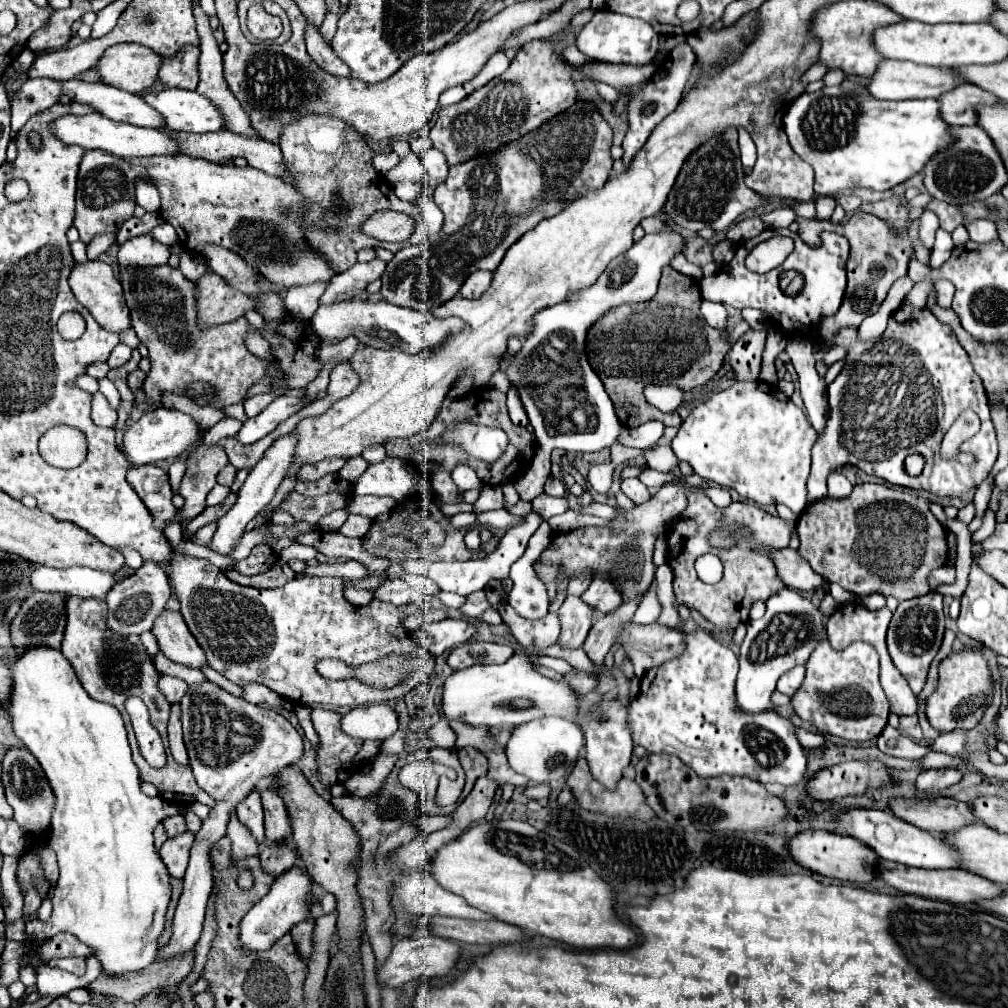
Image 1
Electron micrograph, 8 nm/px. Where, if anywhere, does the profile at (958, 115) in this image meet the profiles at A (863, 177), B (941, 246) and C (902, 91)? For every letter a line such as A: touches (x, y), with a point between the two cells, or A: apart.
A: touches (940, 114)
B: apart
C: touches (949, 89)

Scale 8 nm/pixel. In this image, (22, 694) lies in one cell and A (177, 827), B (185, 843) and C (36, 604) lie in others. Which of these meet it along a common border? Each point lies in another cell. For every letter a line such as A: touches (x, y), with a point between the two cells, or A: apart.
A: touches (170, 815)
B: touches (164, 863)
C: touches (39, 644)

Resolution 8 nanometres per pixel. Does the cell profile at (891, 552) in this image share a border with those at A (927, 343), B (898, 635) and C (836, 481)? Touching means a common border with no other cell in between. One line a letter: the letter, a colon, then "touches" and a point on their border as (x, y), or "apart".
A: touches (817, 499)
B: touches (916, 597)
C: touches (843, 497)

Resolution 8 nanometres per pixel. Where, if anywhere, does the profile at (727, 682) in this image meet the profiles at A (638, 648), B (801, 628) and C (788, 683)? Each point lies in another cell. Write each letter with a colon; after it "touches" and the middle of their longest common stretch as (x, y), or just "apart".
A: touches (669, 659)
B: touches (735, 693)
C: apart

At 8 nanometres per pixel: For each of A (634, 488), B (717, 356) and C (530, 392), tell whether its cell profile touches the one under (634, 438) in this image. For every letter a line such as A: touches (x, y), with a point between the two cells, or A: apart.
A: apart
B: touches (645, 423)
C: touches (620, 434)

